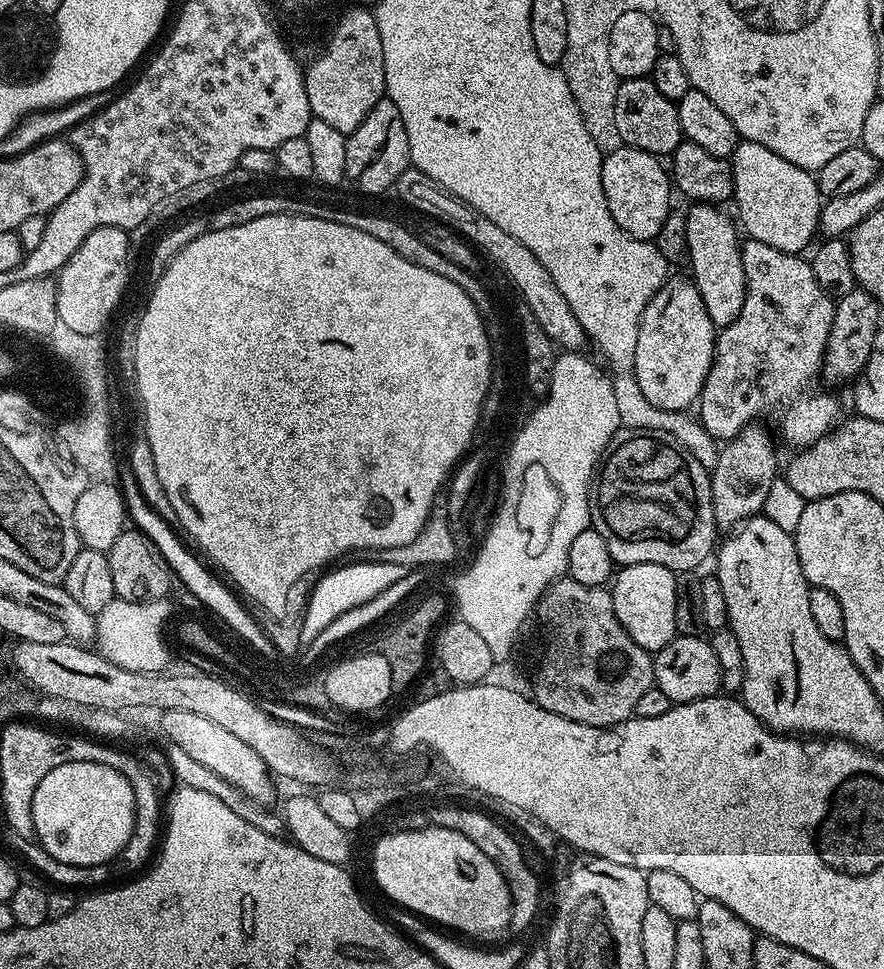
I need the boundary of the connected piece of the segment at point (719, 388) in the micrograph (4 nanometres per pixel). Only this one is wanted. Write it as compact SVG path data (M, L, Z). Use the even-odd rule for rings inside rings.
M751 238L745 239L741 243L740 253L742 254L742 270L746 270L746 302L742 306L742 314L738 318L734 318L734 322L730 322L730 326L719 329L716 338L716 356L710 366L710 374L700 391L698 401L698 409L700 408L700 412L698 411L699 422L712 435L715 441L727 442L733 440L749 424L759 421L761 419L759 416L764 416L767 412L779 412L776 420L780 423L781 438L792 447L792 450L809 448L811 444L818 442L829 432L833 431L842 420L839 402L830 393L819 392L818 389L812 388L812 383L815 382L816 376L818 380L824 367L824 351L826 350L826 342L830 338L830 326L834 322L836 300L829 292L822 290L822 286L818 284L818 278L814 278L814 270L811 263L803 255L795 252L774 250L774 246L766 246L766 242L758 242Z

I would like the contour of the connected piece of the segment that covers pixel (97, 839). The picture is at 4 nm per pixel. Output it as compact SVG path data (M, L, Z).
M71 760L56 766L39 783L33 798L35 841L60 863L73 864L79 870L92 870L123 853L134 830L134 790L116 768L98 762Z

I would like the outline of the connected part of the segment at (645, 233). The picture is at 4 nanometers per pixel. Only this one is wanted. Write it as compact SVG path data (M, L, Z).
M627 146L604 156L602 190L606 194L610 214L614 214L614 222L618 222L618 226L635 240L655 241L662 230L662 222L666 222L673 207L674 185L669 169L660 164L663 164L661 157Z

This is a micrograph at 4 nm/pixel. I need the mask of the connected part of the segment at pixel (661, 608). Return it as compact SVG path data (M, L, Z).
M625 564L615 573L610 584L614 614L618 622L650 653L657 653L678 634L674 622L674 606L676 605L676 577L666 566L657 564Z

